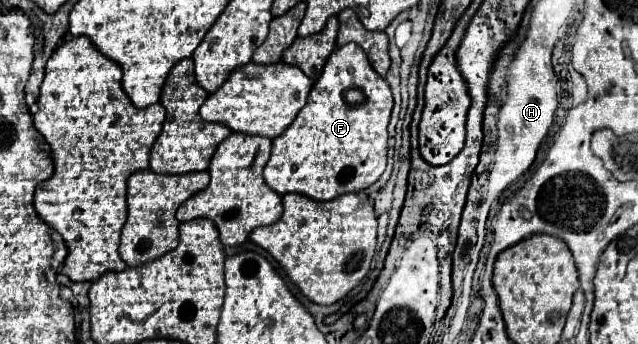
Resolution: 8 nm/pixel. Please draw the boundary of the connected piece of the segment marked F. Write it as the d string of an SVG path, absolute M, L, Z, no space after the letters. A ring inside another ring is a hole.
M355 43L337 47L321 77L315 81L307 105L301 109L297 119L273 139L271 157L265 165L265 183L279 195L299 193L315 201L331 201L343 193L357 193L373 185L385 171L387 165L387 123L393 107L389 83L371 69L371 63L363 49Z

